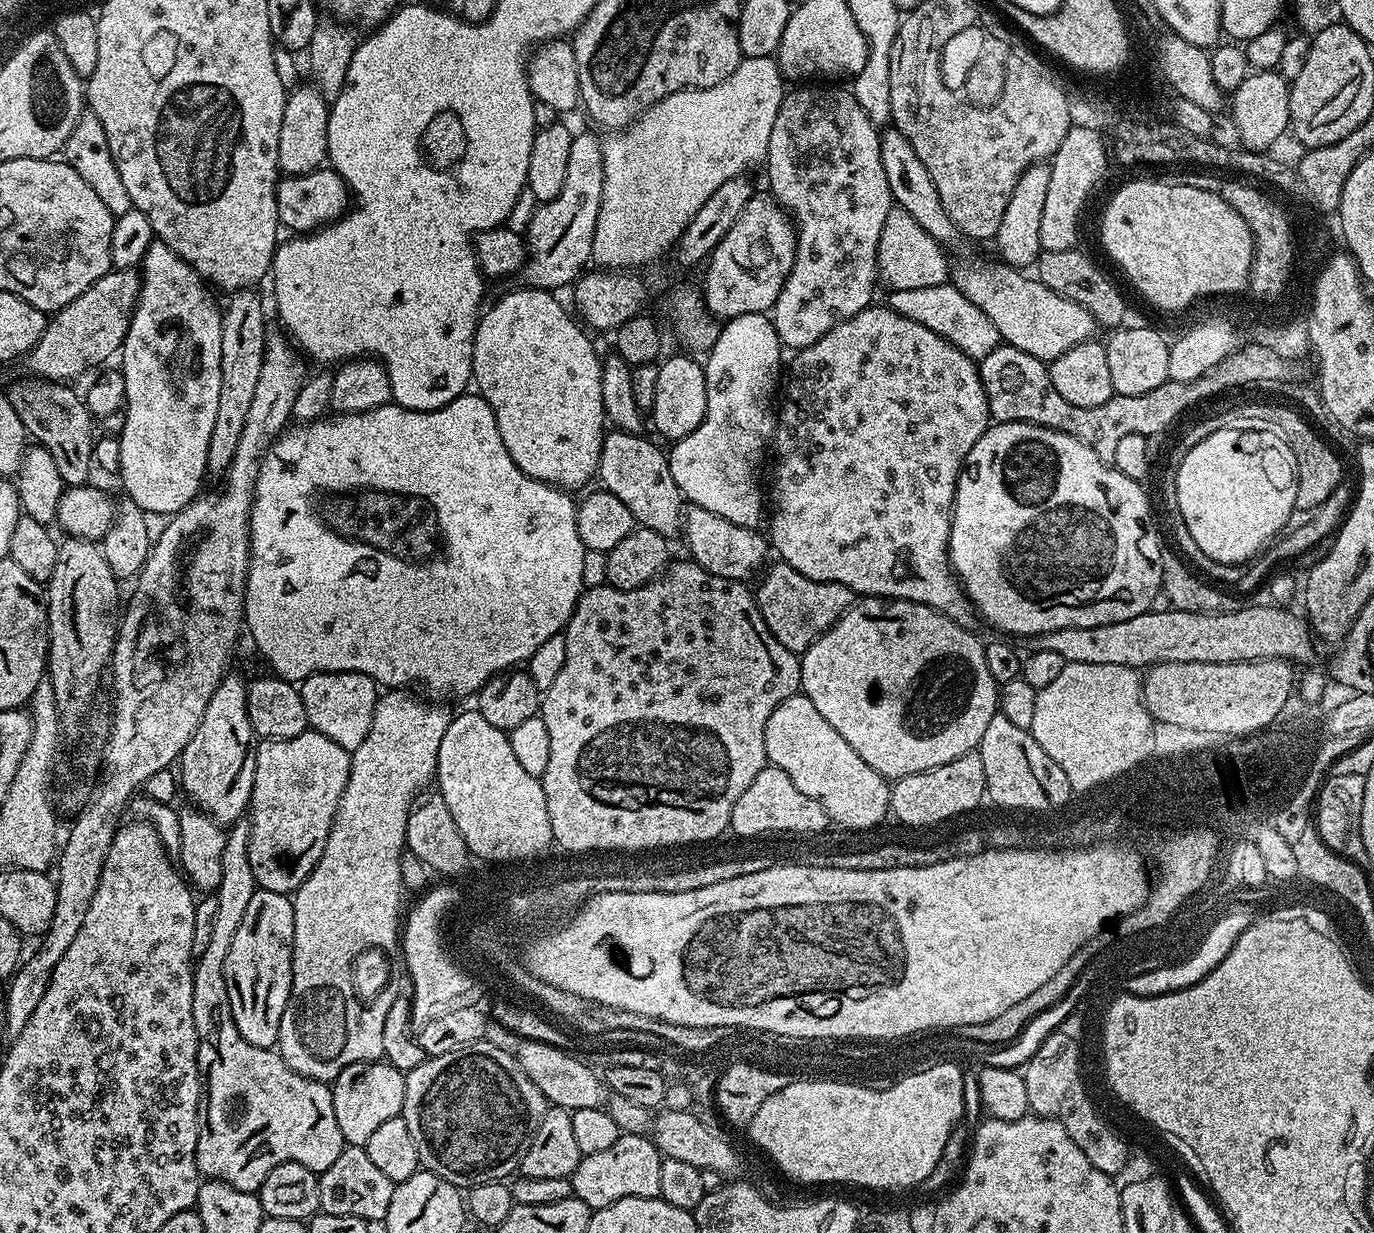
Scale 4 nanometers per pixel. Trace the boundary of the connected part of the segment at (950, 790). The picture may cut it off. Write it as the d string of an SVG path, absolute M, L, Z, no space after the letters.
M979 751L968 752L962 758L954 758L954 762L946 762L946 766L934 766L934 770L926 770L918 774L903 776L891 785L888 793L888 807L891 815L897 816L908 828L928 828L931 824L940 824L943 820L952 820L963 812L972 812L980 803L985 803L987 790L986 773L983 770Z

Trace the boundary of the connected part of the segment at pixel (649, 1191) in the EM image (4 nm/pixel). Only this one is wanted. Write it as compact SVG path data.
M621 1134L614 1146L599 1154L581 1156L578 1166L571 1174L572 1195L577 1196L590 1209L605 1208L622 1198L659 1197L658 1190L662 1157L655 1143L648 1136L625 1136Z

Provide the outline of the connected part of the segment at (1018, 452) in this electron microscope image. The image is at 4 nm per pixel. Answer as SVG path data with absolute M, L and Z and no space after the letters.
M1021 420L1005 424L996 422L985 430L978 442L974 442L958 474L952 503L952 525L948 535L948 561L979 619L993 624L1000 631L997 633L1031 638L1050 630L1062 630L1066 626L1106 626L1110 622L1126 622L1126 618L1138 618L1138 614L1149 611L1155 596L1162 591L1163 568L1160 567L1160 557L1165 554L1165 549L1160 546L1161 533L1152 529L1152 513L1145 485L1141 481L1126 478L1126 474L1119 472L1115 466L1104 464L1102 458L1098 458L1090 446L1078 442L1078 438L1059 432L1056 428L1043 428Z

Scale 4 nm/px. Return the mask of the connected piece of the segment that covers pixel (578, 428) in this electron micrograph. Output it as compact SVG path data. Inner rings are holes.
M519 286L508 292L492 309L481 315L472 343L474 388L494 410L498 434L518 470L530 478L573 490L597 475L606 435L606 417L602 406L601 353L596 353L589 333L567 312L551 291Z

